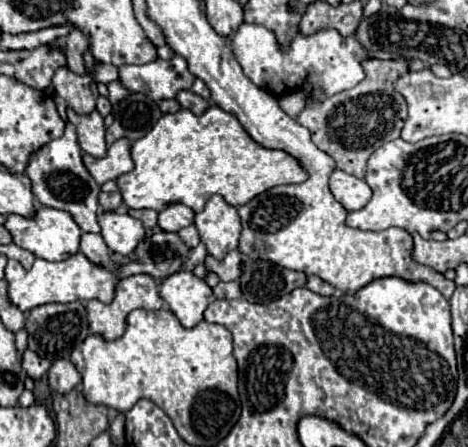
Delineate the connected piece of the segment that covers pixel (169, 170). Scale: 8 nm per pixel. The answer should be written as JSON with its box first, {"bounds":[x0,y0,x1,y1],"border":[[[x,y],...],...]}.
{"bounds":[118,105,308,213],"border":[[[210,105],[202,115],[194,115],[188,109],[164,115],[142,139],[132,145],[132,159],[136,167],[130,173],[118,177],[122,199],[132,209],[162,211],[162,207],[170,203],[184,203],[186,207],[198,213],[204,209],[204,203],[216,193],[222,195],[230,205],[240,207],[256,195],[264,193],[266,189],[272,189],[276,185],[304,183],[308,179],[308,173],[302,169],[296,157],[280,149],[262,147],[244,131],[244,127],[234,115],[222,111],[218,105]]]}

